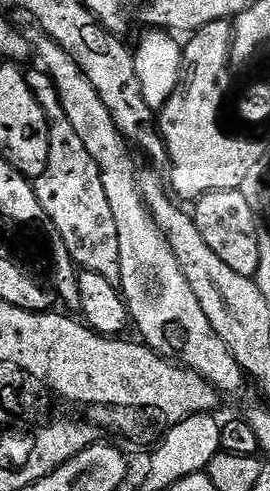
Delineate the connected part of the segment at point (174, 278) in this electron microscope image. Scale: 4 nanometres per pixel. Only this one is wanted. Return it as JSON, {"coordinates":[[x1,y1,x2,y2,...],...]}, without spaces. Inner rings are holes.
{"coordinates":[[30,27,25,34,33,56,38,56,37,64,46,70,46,76,52,79,60,95,68,123,72,123,88,155,92,155,92,159,96,159,96,167,100,167,104,195,108,195,108,207,112,207,112,215,116,219,116,235,120,243,120,288,133,328,142,332,141,340,161,357,191,369,214,386,219,394,240,392,244,382,240,363,236,363,224,339,212,331,208,315,204,315,192,286,188,279,184,279,184,271,180,271,180,263,176,263,176,255,172,255,172,247,168,247,168,239,164,239,160,227,156,227,148,211,138,182,140,168,130,154,130,142,123,137,116,123,112,123,108,107,104,107,100,95,96,95,96,87,88,83,88,75,76,67,72,55,68,55,68,51,56,44,43,29]]}

